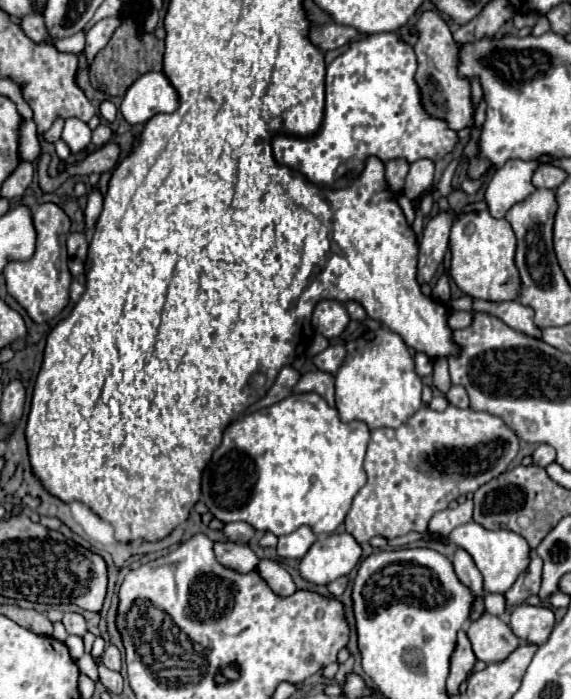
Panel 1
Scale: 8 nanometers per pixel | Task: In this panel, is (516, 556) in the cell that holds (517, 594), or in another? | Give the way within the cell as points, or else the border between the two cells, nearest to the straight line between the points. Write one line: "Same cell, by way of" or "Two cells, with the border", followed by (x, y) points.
Two cells, with the border (504, 594), (511, 588), (517, 577), (527, 569), (530, 559), (530, 548)

